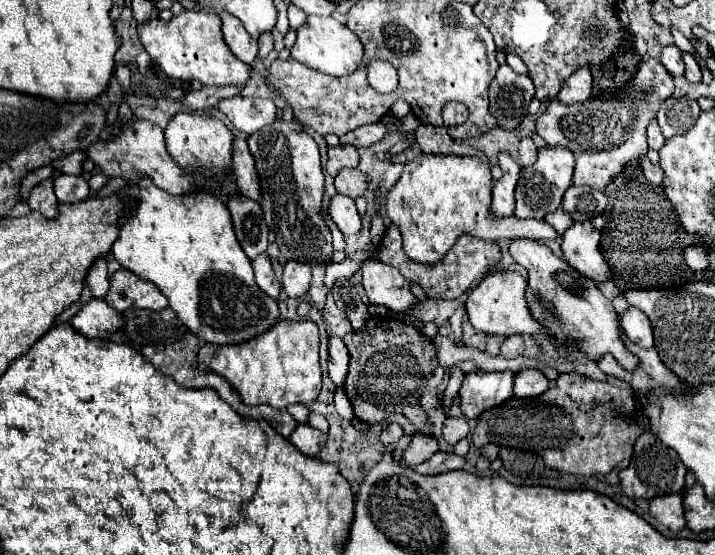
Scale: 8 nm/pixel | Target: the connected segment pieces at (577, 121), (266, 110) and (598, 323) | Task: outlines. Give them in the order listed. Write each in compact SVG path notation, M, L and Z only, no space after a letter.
M642 59L632 81L616 93L602 93L600 97L574 105L562 105L556 99L550 101L536 121L536 131L548 145L560 145L574 153L576 169L572 185L586 185L604 191L630 161L636 161L642 169L650 171L652 163L646 157L646 127L672 91L674 77L666 71L666 67L656 59Z
M236 95L232 99L222 99L218 109L234 123L234 127L246 135L258 131L260 127L274 123L276 105L272 99L262 97L242 97Z
M514 239L510 245L510 255L514 257L516 263L524 265L528 271L528 289L526 289L526 303L530 309L530 315L538 319L546 331L556 337L558 341L574 341L578 345L578 351L584 353L590 361L600 361L606 353L610 353L618 365L626 371L634 371L640 365L640 359L630 353L620 339L620 315L612 307L612 301L606 299L596 285L586 285L586 281L576 275L576 279L584 285L584 295L576 295L572 291L566 291L564 287L558 285L556 273L574 273L568 269L566 261L556 257L546 245L532 241L532 239Z

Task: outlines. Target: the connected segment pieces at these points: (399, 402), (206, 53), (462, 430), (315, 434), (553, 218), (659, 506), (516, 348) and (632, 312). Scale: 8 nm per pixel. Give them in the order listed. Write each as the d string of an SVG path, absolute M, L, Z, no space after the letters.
M370 315L358 331L344 337L344 343L350 353L344 393L350 399L356 417L368 425L374 425L384 421L390 413L402 413L422 433L430 433L426 411L418 403L418 387L422 391L424 383L438 367L434 343L420 335L414 325L406 325L404 321L384 315Z
M182 11L170 21L152 17L138 25L138 39L168 77L180 81L198 79L204 85L244 85L250 79L250 67L236 59L236 55L224 43L220 17L216 13Z
M448 417L444 421L442 435L444 435L446 443L456 445L460 439L464 439L468 435L468 421L464 417Z
M298 425L294 429L294 435L290 435L290 441L294 447L298 447L298 451L302 451L304 455L316 457L318 451L324 447L328 435L314 429L312 425Z
M558 207L552 215L546 217L546 223L550 223L556 229L556 233L562 235L574 221L572 221L572 217L566 211L562 211L562 207Z
M662 495L650 499L650 515L670 531L680 531L686 527L682 495Z
M510 335L510 337L504 341L502 349L500 349L500 355L508 357L508 359L520 357L522 353L524 353L524 339L522 339L520 335Z
M628 309L624 315L622 315L622 321L620 321L626 337L640 345L642 349L652 349L654 347L654 337L652 337L652 327L650 327L650 321L646 319L646 315L638 309Z

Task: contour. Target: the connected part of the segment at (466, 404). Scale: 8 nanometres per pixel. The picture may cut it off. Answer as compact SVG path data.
M474 369L464 375L460 387L460 409L468 419L476 419L486 407L496 407L512 397L512 371L482 371Z

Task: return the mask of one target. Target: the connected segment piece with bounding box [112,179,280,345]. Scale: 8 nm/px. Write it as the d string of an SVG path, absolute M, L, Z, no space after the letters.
M148 179L128 183L128 187L122 189L122 195L140 197L140 203L136 211L130 211L130 217L122 217L120 235L112 245L112 255L124 269L130 269L138 277L156 283L156 287L168 297L170 307L174 309L178 319L182 319L182 323L186 323L192 333L208 343L234 345L254 339L278 323L278 301L262 293L256 285L252 263L234 235L230 213L220 197L206 191L196 191L190 195L170 195Z

